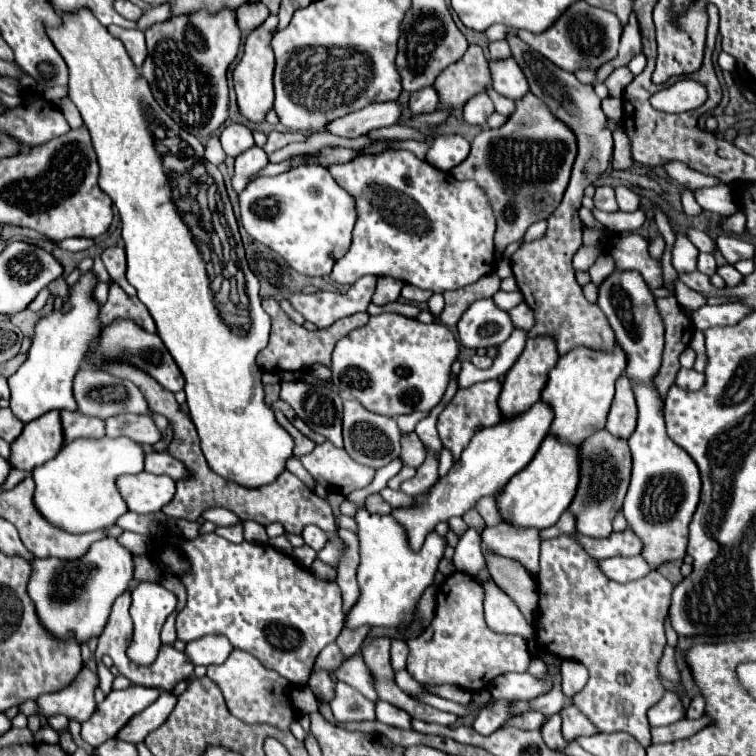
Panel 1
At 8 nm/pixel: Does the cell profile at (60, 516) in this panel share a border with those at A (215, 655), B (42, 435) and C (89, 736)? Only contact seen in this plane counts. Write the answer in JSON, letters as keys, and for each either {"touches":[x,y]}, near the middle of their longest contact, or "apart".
{"A":"apart","B":{"touches":[49,459]},"C":"apart"}

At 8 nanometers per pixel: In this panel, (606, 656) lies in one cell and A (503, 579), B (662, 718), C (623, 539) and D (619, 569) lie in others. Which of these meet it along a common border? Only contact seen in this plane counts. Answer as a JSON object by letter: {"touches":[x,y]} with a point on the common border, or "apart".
{"A":{"touches":[537,599]},"B":{"touches":[651,707]},"C":{"touches":[585,549]},"D":{"touches":[619,581]}}

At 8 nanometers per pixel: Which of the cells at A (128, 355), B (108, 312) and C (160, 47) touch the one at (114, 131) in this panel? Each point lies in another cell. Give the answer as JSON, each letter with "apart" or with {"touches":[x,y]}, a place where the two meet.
{"A":{"touches":[172,359]},"B":{"touches":[148,311]},"C":{"touches":[153,95]}}

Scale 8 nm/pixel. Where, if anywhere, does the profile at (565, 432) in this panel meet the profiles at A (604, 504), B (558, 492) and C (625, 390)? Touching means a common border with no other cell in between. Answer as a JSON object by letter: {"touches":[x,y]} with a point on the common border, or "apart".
{"A":{"touches":[590,434]},"B":{"touches":[562,440]},"C":{"touches":[612,400]}}

